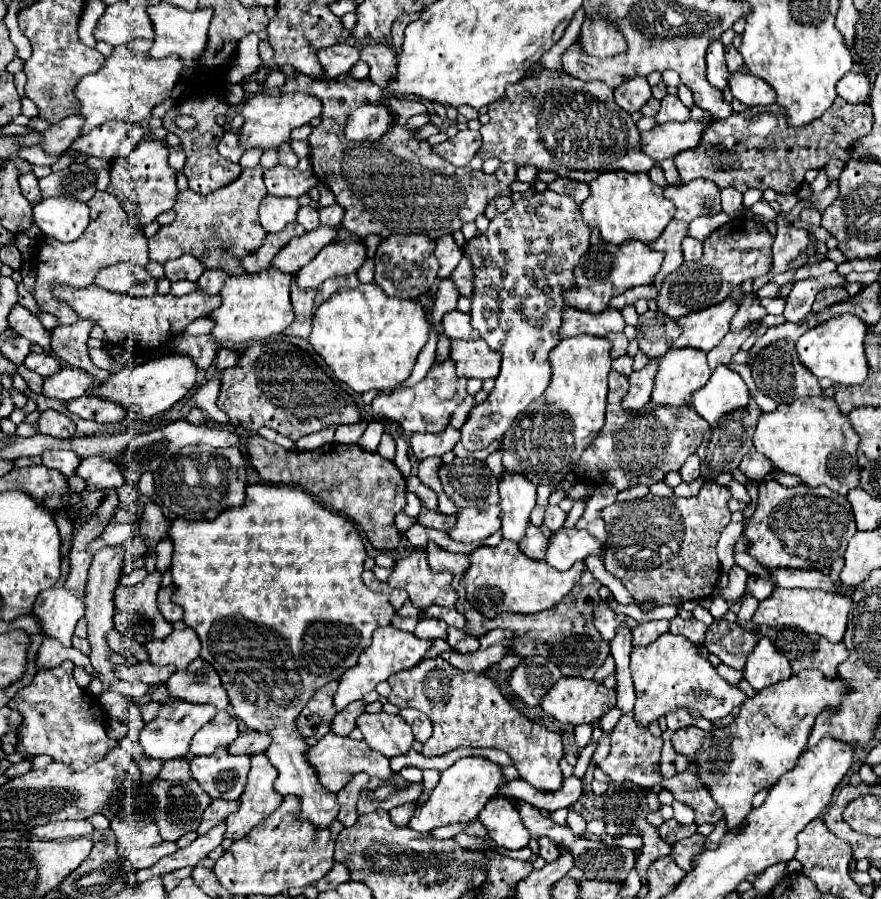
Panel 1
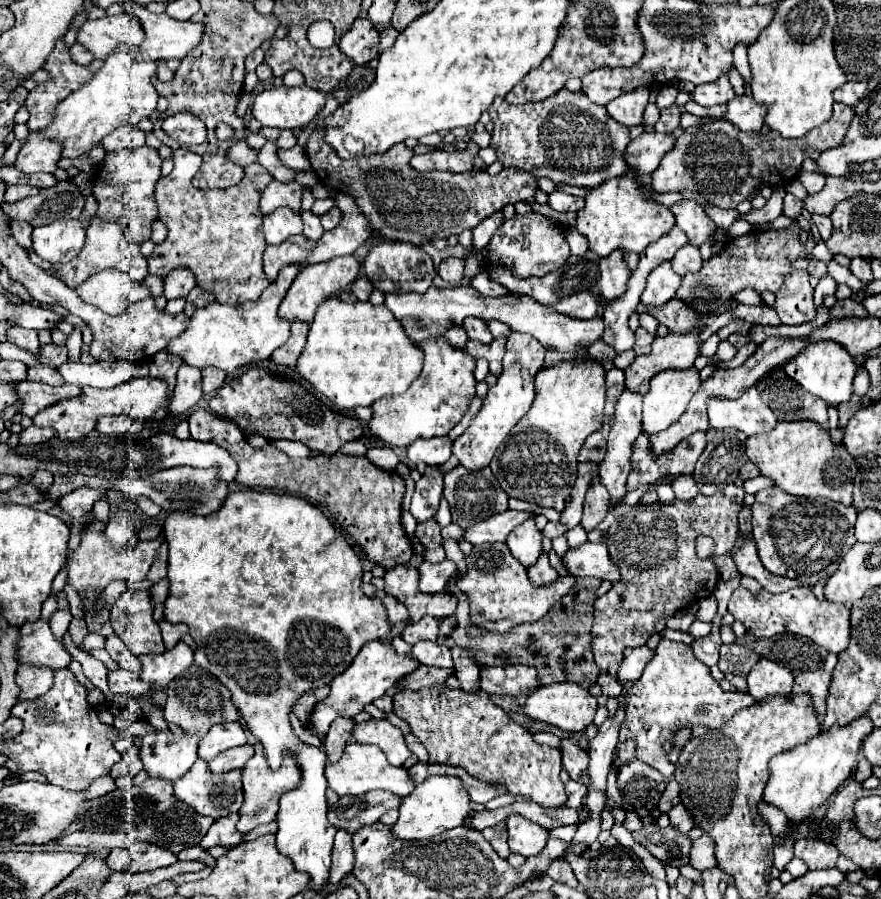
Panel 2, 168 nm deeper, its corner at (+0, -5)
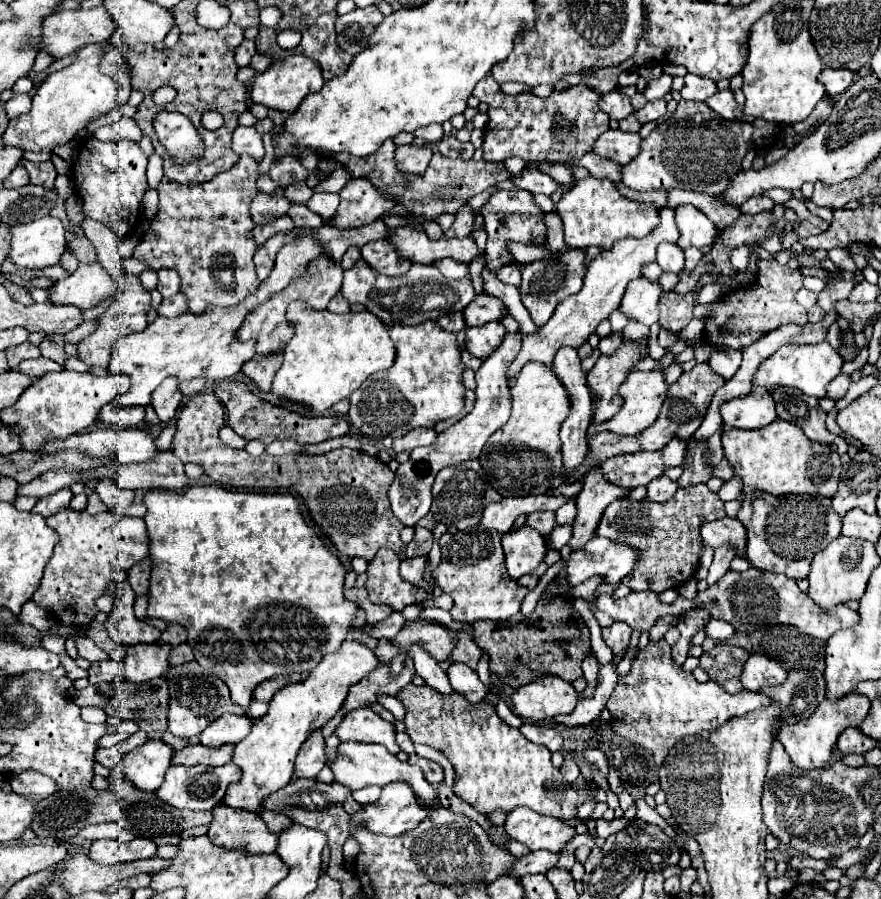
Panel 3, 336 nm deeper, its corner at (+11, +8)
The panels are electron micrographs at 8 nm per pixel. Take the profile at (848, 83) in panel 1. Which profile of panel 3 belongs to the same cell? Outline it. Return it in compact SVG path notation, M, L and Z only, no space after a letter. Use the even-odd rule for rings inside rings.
M824 69L818 79L824 83L826 93L834 97L848 89L848 85L854 81L854 73L850 69Z

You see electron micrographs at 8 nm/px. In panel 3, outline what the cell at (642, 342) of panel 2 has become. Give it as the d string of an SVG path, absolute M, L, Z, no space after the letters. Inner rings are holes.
M618 331L618 333L610 333L610 335L606 335L606 337L600 339L598 349L600 349L602 355L614 355L614 353L622 347L622 341L624 341L622 331Z

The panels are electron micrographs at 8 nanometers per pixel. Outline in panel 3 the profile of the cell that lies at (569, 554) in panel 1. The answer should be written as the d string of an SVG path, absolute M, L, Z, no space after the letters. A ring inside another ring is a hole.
M592 537L582 549L572 551L566 563L568 583L576 587L592 575L602 575L608 585L614 585L632 571L638 555L640 553L628 545Z

